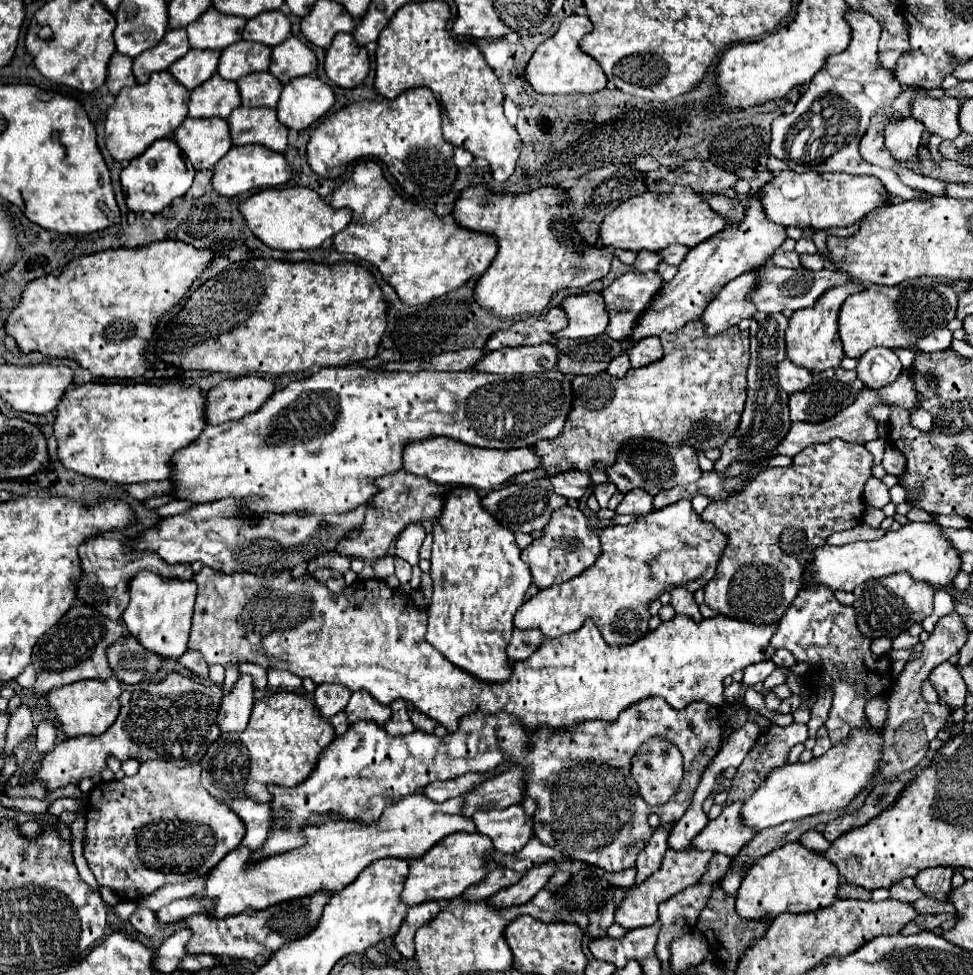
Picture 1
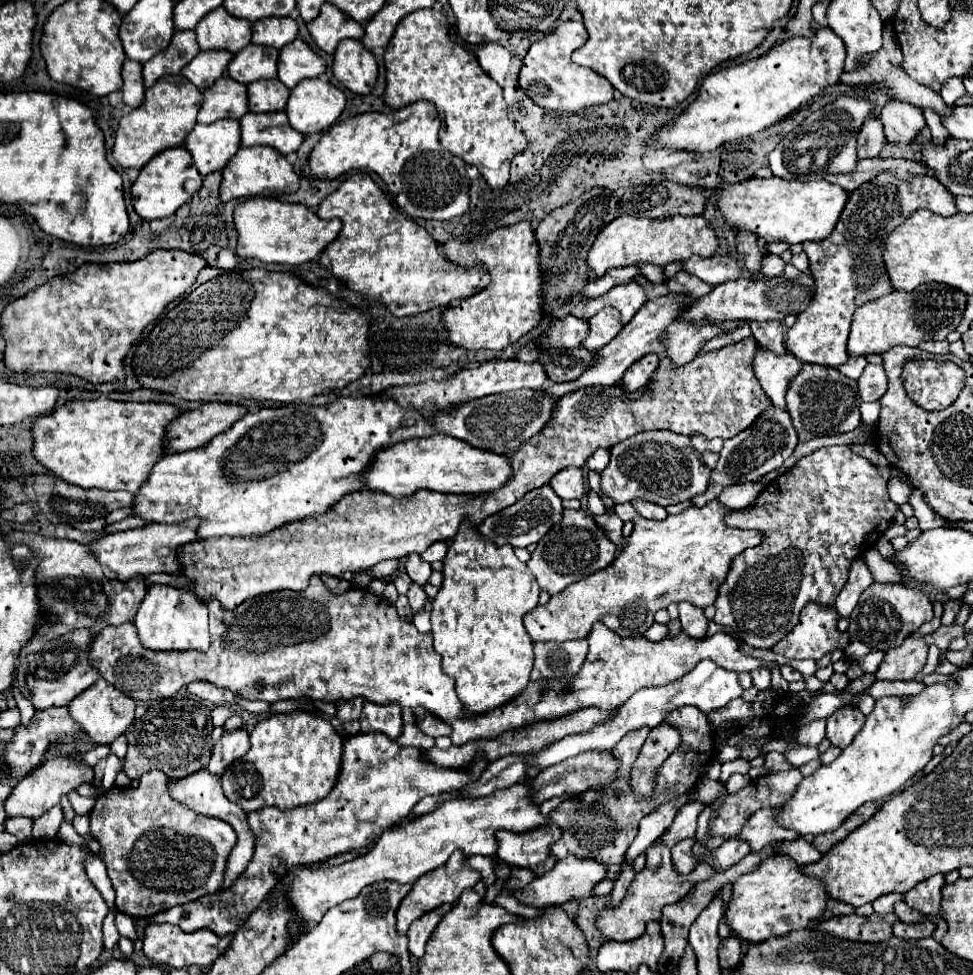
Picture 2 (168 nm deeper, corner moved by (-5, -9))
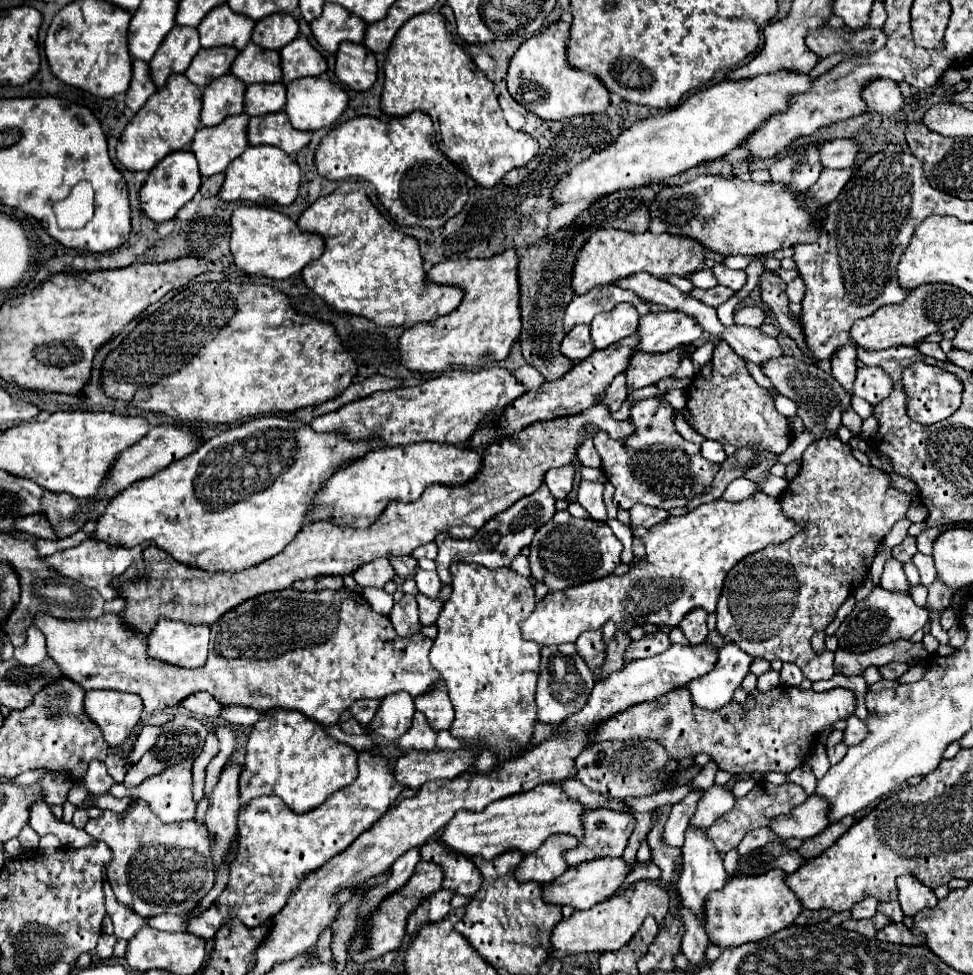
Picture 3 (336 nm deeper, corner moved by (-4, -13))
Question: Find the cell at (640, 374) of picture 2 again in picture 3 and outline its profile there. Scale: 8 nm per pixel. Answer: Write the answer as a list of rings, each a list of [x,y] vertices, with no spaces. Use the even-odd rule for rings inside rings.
[[[619,374],[615,376],[615,380],[607,386],[607,390],[603,392],[603,396],[597,398],[597,402],[601,404],[607,404],[609,412],[617,412],[621,408],[621,404],[625,402],[627,398],[627,386],[625,386],[625,376]]]

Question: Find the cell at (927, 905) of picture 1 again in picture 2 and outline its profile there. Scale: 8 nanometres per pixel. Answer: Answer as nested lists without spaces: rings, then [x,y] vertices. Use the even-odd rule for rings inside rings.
[[[898,902],[894,910],[896,910],[894,914],[896,914],[902,922],[912,922],[912,924],[918,924],[918,922],[922,922],[922,920],[926,918],[922,912],[916,912],[914,908],[910,908],[910,906],[908,906],[908,904],[904,904],[904,902]]]

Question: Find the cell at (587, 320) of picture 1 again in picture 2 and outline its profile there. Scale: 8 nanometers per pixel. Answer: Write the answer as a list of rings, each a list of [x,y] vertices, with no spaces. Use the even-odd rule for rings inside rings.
[[[608,306],[608,308],[602,308],[596,316],[592,316],[588,320],[588,336],[584,338],[584,348],[586,350],[600,350],[604,348],[608,342],[612,342],[618,332],[622,330],[622,324],[620,324],[620,312],[616,312],[616,308]]]

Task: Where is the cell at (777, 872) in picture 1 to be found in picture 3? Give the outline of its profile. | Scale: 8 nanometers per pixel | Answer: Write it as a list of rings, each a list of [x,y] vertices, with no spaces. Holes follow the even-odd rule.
[[[769,870],[759,876],[735,876],[719,892],[707,896],[707,914],[703,918],[709,942],[719,948],[739,946],[755,940],[763,940],[793,924],[801,904],[783,880],[781,870]]]

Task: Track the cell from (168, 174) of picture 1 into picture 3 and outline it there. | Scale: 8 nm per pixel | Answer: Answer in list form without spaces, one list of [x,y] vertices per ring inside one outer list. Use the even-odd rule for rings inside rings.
[[[177,150],[165,156],[155,170],[151,170],[147,182],[141,188],[141,206],[153,222],[165,222],[177,216],[177,212],[197,194],[201,186],[201,174],[195,160],[195,154],[189,150]]]

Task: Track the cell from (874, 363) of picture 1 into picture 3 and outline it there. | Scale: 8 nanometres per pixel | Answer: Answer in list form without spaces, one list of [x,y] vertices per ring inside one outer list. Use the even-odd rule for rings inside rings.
[[[861,366],[857,370],[857,378],[853,384],[853,394],[867,400],[871,406],[877,406],[885,398],[889,398],[893,390],[893,380],[887,372],[877,366]]]

